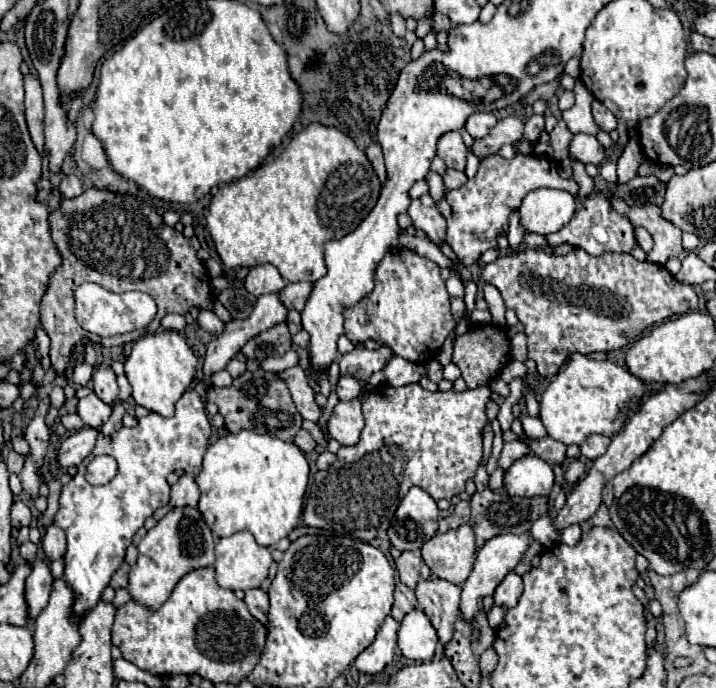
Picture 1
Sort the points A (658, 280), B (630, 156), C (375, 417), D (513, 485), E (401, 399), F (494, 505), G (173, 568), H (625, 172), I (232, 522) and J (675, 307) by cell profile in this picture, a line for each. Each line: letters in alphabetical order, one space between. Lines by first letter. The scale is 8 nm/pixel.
A J
B H
C E
D
F
G
I

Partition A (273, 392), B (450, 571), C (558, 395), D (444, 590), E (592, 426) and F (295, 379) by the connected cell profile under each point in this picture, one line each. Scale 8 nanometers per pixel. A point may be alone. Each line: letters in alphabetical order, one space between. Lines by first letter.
A
B
C E
D
F

